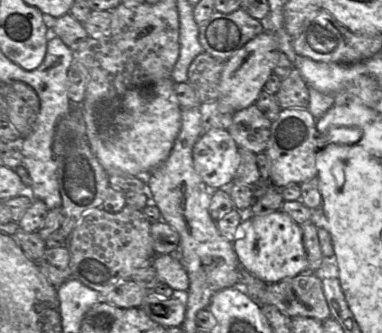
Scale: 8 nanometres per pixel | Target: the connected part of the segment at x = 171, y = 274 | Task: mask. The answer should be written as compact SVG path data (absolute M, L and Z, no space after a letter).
M156 254L151 263L160 283L168 285L179 295L184 295L188 291L189 277L176 254Z

